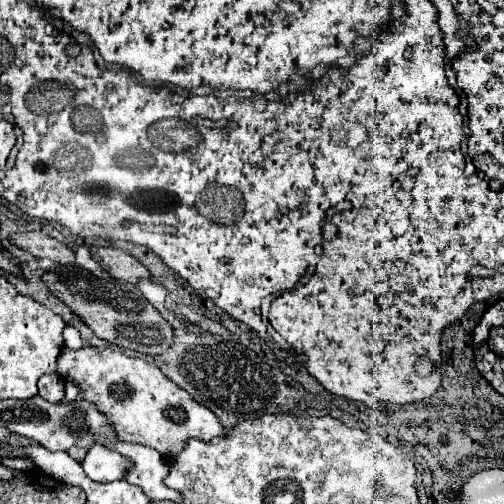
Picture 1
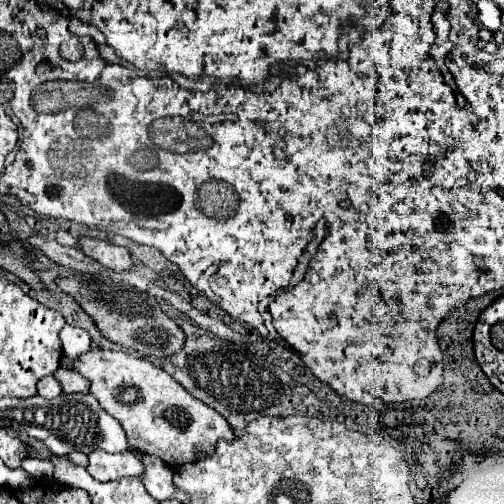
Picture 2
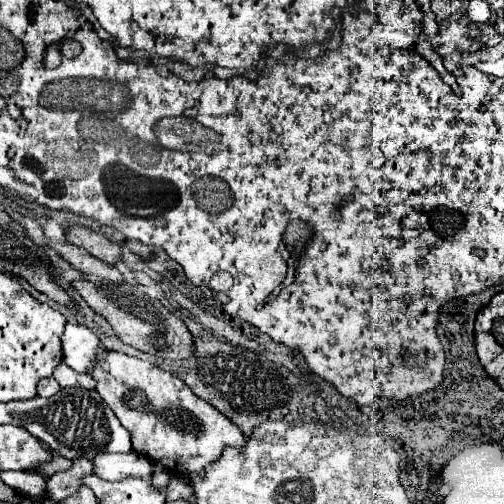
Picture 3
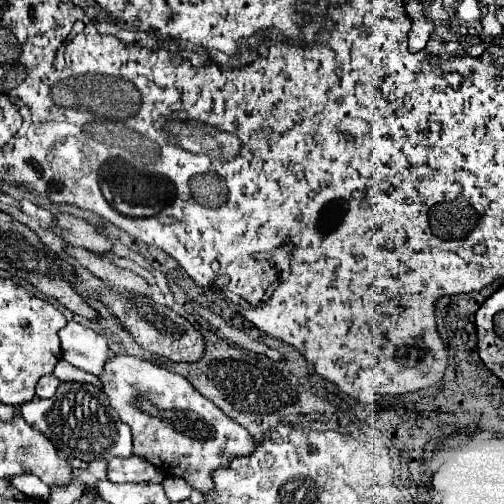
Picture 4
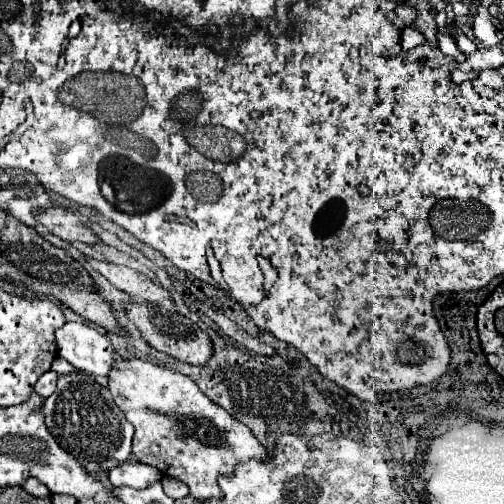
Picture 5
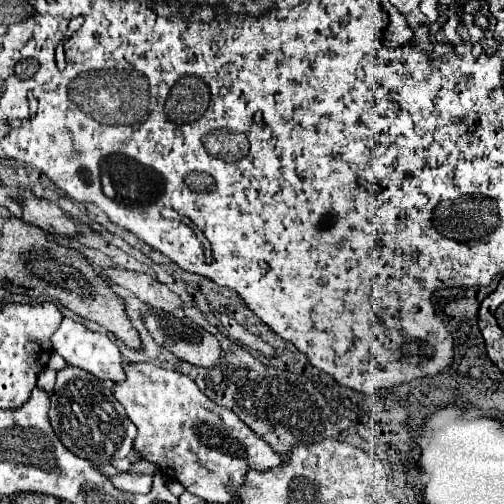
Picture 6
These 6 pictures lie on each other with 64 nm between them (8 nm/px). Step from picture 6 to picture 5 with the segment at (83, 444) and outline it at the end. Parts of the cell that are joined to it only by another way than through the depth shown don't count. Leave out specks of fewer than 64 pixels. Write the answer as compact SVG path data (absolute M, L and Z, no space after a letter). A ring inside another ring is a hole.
M84 374L60 376L56 392L48 396L42 404L44 424L60 448L68 448L72 456L82 462L100 462L100 460L118 460L124 462L132 452L134 428L124 420L124 414L116 404L112 404L112 394L108 388L94 382Z

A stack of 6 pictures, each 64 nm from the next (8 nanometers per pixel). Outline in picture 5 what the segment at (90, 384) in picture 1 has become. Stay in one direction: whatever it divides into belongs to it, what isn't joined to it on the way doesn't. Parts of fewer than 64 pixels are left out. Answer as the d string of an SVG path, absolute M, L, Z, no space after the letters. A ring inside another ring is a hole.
M140 358L116 360L112 364L112 372L108 374L108 390L114 396L114 404L122 410L126 420L136 430L132 442L134 456L144 464L152 464L164 476L180 478L190 488L190 494L194 498L202 500L220 498L220 486L216 484L218 474L232 476L232 468L236 468L236 464L250 458L268 456L268 450L256 440L256 436L242 422L234 420L234 416L230 416L224 408L220 408L208 396L204 396L200 388L184 374L178 374L174 370L168 370L164 366Z

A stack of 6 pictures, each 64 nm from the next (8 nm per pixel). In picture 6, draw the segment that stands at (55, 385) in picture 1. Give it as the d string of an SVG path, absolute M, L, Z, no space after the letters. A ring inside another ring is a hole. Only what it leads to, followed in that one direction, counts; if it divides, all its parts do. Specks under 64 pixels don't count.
M44 368L44 372L40 372L38 376L38 388L42 388L44 392L52 392L54 384L56 384L56 372L50 368Z

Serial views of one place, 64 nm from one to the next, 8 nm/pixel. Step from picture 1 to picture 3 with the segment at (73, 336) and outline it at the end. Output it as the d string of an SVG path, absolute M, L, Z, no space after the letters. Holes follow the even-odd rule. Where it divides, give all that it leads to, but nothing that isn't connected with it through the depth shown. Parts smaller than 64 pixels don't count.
M66 324L62 334L62 348L64 348L64 362L76 372L86 372L94 364L96 352L100 350L100 340L86 326Z

